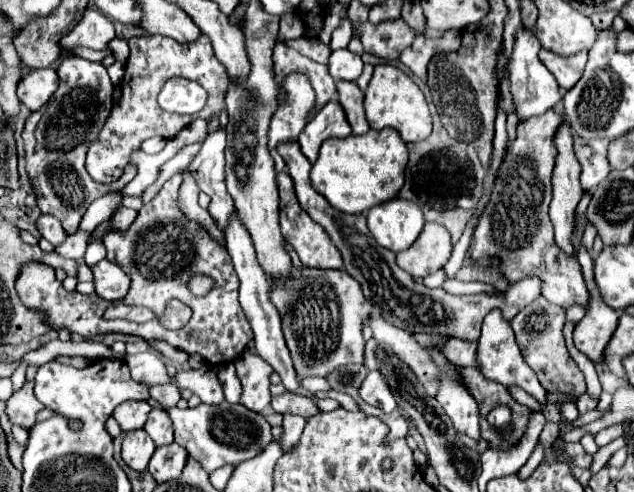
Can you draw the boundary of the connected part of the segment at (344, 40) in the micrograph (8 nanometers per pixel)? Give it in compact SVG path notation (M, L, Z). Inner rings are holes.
M342 19L340 25L332 31L332 43L330 43L330 47L332 49L344 49L348 45L350 37L352 37L352 23L348 19Z

